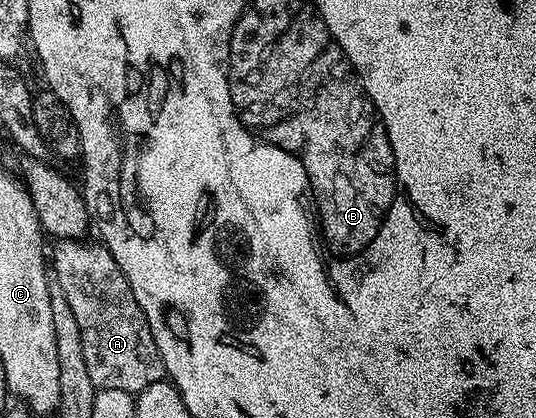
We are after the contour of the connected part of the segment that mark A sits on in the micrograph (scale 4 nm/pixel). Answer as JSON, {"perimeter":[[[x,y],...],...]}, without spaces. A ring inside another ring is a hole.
{"perimeter":[[[66,238],[57,241],[55,243],[56,247],[53,250],[51,247],[50,250],[50,270],[58,280],[58,284],[62,284],[62,292],[66,292],[66,301],[70,304],[70,309],[74,311],[74,320],[78,320],[78,332],[82,332],[82,356],[86,359],[86,372],[90,372],[90,380],[94,383],[96,389],[122,388],[122,392],[130,392],[135,396],[141,390],[150,388],[150,384],[161,381],[165,377],[162,356],[158,352],[158,344],[154,344],[154,336],[150,332],[150,324],[146,320],[146,316],[142,312],[138,300],[134,298],[134,292],[130,290],[130,284],[126,280],[122,268],[118,268],[118,264],[114,264],[114,256],[110,256],[110,252],[104,245],[97,244],[95,241],[93,241],[94,243],[88,241],[77,240],[75,238]]]}

